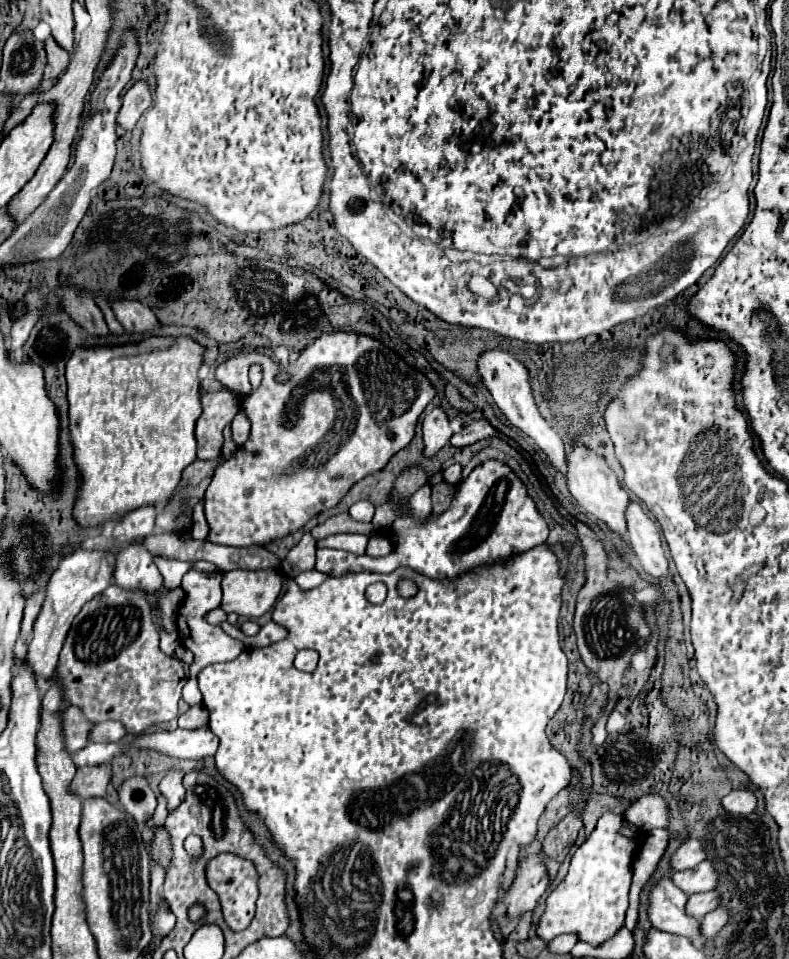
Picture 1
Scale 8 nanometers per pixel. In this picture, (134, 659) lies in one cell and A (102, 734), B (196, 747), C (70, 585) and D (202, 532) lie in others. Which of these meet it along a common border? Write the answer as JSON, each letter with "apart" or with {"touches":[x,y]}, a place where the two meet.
{"A":{"touches":[114,720]},"B":{"touches":[145,732]},"C":{"touches":[71,625]},"D":"apart"}

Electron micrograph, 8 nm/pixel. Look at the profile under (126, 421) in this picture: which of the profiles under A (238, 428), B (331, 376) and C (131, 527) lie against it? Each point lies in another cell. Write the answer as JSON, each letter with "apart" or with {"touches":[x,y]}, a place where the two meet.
{"A":"apart","B":{"touches":[195,426]},"C":{"touches":[141,507]}}

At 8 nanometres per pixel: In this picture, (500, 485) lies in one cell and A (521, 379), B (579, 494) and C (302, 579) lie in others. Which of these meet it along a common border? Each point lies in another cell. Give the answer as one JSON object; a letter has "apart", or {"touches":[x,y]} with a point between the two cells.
{"A":"apart","B":"apart","C":{"touches":[321,572]}}

